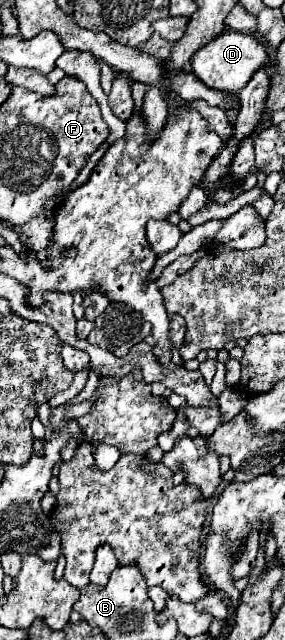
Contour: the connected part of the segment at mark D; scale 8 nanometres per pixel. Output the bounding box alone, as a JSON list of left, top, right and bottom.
[191,30,269,94]

